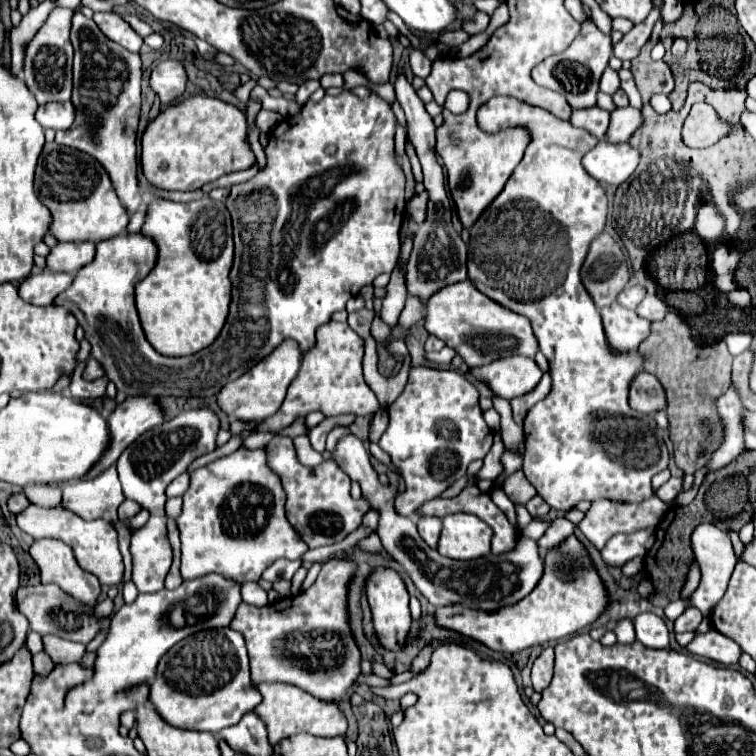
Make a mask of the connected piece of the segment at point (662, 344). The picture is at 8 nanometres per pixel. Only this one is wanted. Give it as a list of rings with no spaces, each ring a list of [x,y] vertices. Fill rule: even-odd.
[[[669,313],[665,321],[651,323],[651,335],[639,345],[645,353],[645,371],[653,373],[667,391],[667,417],[673,441],[675,463],[685,473],[695,473],[705,467],[709,455],[717,451],[723,441],[723,423],[719,413],[715,413],[713,401],[723,395],[731,385],[731,353],[725,341],[715,347],[693,347],[693,337],[689,335],[689,325],[677,315]],[[677,341],[677,345],[673,345]],[[695,353],[695,357],[693,357]],[[699,425],[699,427],[695,427]]]

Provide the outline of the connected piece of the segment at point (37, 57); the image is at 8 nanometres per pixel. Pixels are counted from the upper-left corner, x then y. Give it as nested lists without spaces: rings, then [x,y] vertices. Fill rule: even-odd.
[[[53,9],[45,25],[37,31],[37,37],[29,43],[29,49],[25,49],[25,73],[23,83],[27,89],[35,95],[37,103],[49,103],[49,101],[69,101],[71,99],[71,61],[73,61],[73,47],[69,41],[69,29],[71,29],[71,9]]]

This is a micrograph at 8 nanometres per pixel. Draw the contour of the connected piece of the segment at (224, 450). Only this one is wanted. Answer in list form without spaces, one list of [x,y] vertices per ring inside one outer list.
[[[233,435],[233,437],[231,437],[223,447],[219,447],[217,451],[213,451],[213,453],[209,453],[209,455],[205,455],[205,457],[199,457],[199,461],[193,461],[193,465],[189,465],[189,473],[195,471],[197,467],[203,467],[203,465],[207,465],[207,463],[211,463],[211,461],[223,457],[223,455],[229,455],[229,453],[237,451],[237,449],[241,447],[241,443],[243,443],[243,437]]]

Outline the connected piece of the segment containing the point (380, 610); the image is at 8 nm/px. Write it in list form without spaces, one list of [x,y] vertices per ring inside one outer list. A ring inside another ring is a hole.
[[[377,567],[369,573],[369,577],[365,581],[365,591],[367,591],[371,611],[373,611],[373,625],[375,625],[375,631],[379,635],[381,643],[391,651],[401,649],[411,631],[409,593],[407,593],[407,587],[405,587],[401,575],[391,567]]]

